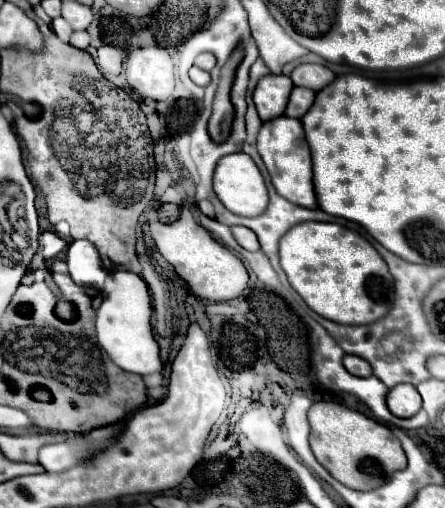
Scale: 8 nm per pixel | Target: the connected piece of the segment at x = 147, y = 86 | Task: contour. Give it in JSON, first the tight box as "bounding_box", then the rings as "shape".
{"bounding_box":[126,46,174,100],"shape":[[[160,46],[132,50],[126,60],[126,78],[142,98],[168,100],[174,92],[172,58]]]}

